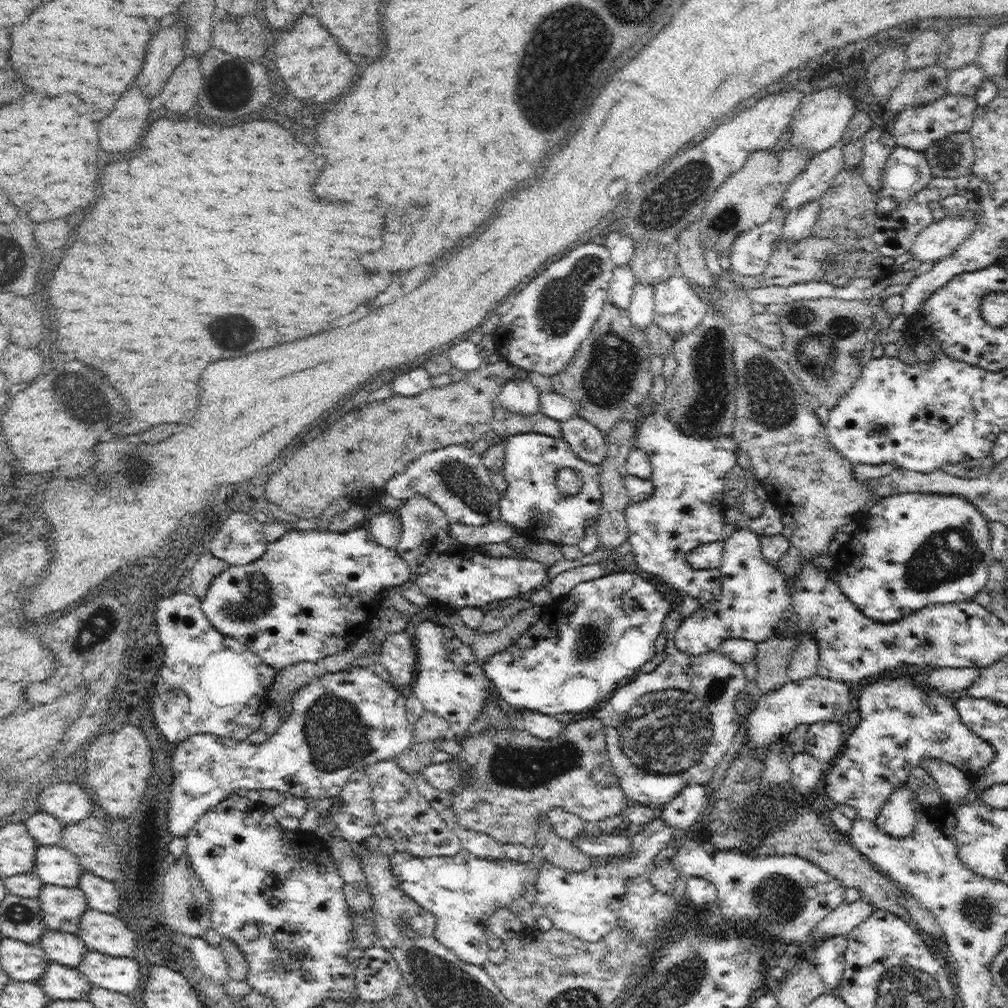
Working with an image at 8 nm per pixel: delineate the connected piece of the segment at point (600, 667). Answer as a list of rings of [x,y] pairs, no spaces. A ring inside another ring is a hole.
[[[610,571],[602,576],[602,578],[595,578],[591,581],[577,584],[570,592],[554,598],[550,604],[545,605],[542,610],[543,620],[538,620],[537,624],[530,626],[509,648],[494,654],[484,662],[483,669],[485,675],[491,680],[492,689],[502,697],[502,700],[504,699],[508,704],[517,708],[529,708],[544,714],[560,714],[560,712],[586,714],[588,710],[599,708],[618,687],[624,686],[634,679],[642,666],[657,654],[654,642],[656,642],[658,634],[662,632],[664,619],[672,608],[673,606],[670,604],[670,601],[662,596],[662,593],[656,589],[655,585],[652,585],[652,583],[641,576],[640,572]]]

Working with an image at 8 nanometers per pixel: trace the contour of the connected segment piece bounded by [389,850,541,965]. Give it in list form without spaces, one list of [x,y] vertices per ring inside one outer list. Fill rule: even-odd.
[[[465,850],[453,856],[438,856],[433,858],[412,857],[409,853],[395,852],[389,858],[392,873],[396,881],[400,884],[401,890],[408,894],[422,909],[432,912],[435,917],[436,927],[434,936],[448,950],[458,955],[461,961],[483,965],[488,961],[490,947],[486,943],[486,933],[488,920],[496,910],[509,905],[522,896],[527,885],[534,885],[539,874],[539,864],[541,857],[533,858],[526,864],[512,862],[509,859],[502,862],[491,862],[484,858],[477,858]]]

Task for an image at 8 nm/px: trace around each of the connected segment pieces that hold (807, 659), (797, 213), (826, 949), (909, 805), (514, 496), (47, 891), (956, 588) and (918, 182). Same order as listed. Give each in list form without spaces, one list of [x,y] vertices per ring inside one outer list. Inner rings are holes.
[[[801,634],[801,641],[796,654],[790,661],[787,675],[790,681],[797,681],[803,678],[810,678],[817,674],[817,664],[819,661],[819,647],[816,643],[816,637],[807,634]]]
[[[818,200],[806,202],[804,206],[790,210],[783,224],[783,239],[788,242],[800,242],[813,234],[812,227],[816,224],[820,212]]]
[[[828,936],[822,942],[816,942],[806,956],[806,960],[816,965],[827,992],[832,994],[843,980],[847,946],[845,936]]]
[[[907,785],[894,790],[874,823],[891,838],[908,838],[914,832],[919,812],[925,808]]]
[[[528,433],[516,434],[505,443],[505,462],[501,473],[506,482],[507,489],[500,496],[499,522],[506,522],[516,528],[520,536],[528,538],[535,543],[538,540],[552,541],[558,545],[577,545],[580,538],[584,536],[584,528],[589,519],[599,518],[601,512],[601,485],[598,475],[601,473],[601,466],[590,464],[582,460],[570,447],[570,444],[562,438],[552,438],[546,434]],[[562,467],[572,467],[582,477],[582,488],[578,494],[562,494],[559,491],[556,475]]]
[[[43,885],[38,892],[44,928],[76,933],[82,916],[89,910],[86,895],[80,887]]]
[[[910,493],[896,494],[892,497],[886,497],[880,500],[875,506],[870,508],[866,514],[860,515],[860,526],[858,530],[851,534],[849,541],[844,544],[848,560],[842,562],[842,570],[838,570],[838,578],[840,578],[840,588],[842,592],[866,615],[872,620],[882,623],[889,623],[908,616],[930,605],[939,605],[942,603],[968,601],[972,596],[985,591],[987,580],[989,579],[989,564],[994,559],[991,554],[991,532],[990,520],[984,518],[984,515],[964,497],[960,495],[944,495],[944,494],[927,494]]]
[[[896,145],[886,163],[881,194],[897,200],[908,200],[926,188],[932,178],[924,152]]]

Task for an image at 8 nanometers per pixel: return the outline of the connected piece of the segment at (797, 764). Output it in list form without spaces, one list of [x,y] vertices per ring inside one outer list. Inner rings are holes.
[[[804,753],[794,754],[789,785],[797,794],[808,794],[822,778],[822,763],[815,756]]]

